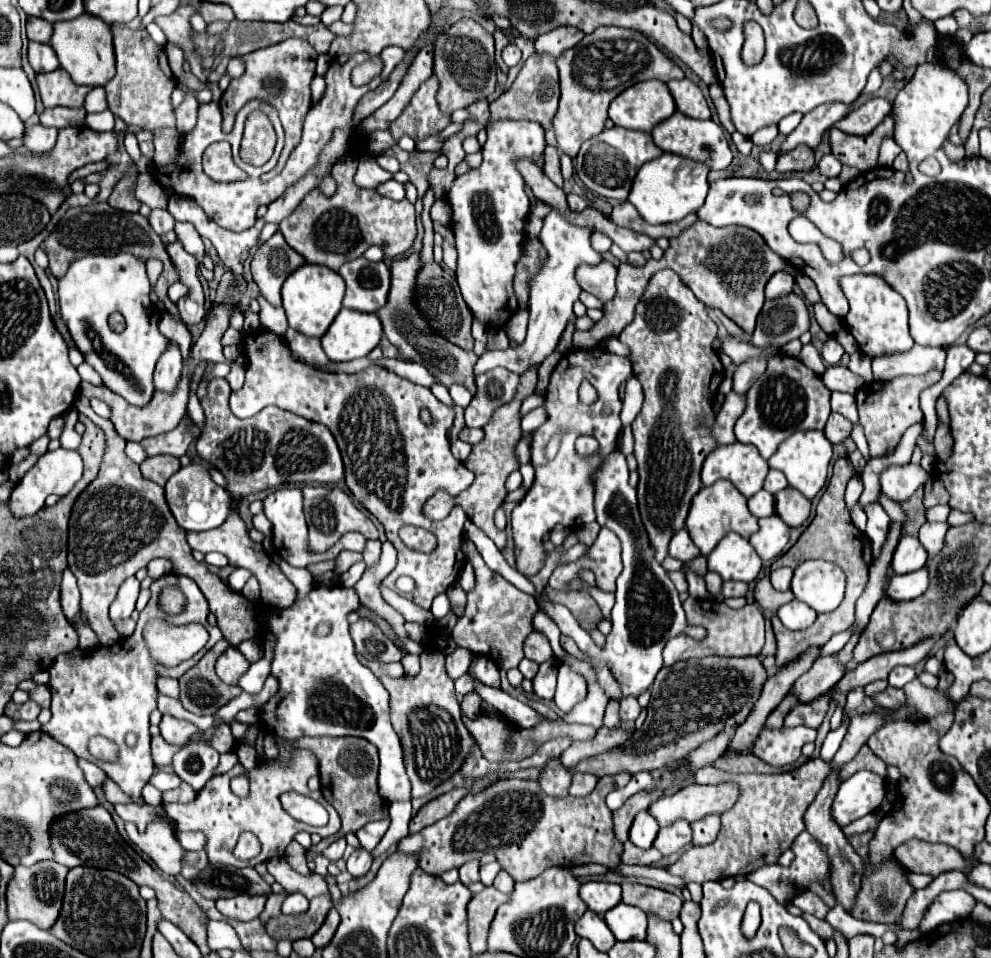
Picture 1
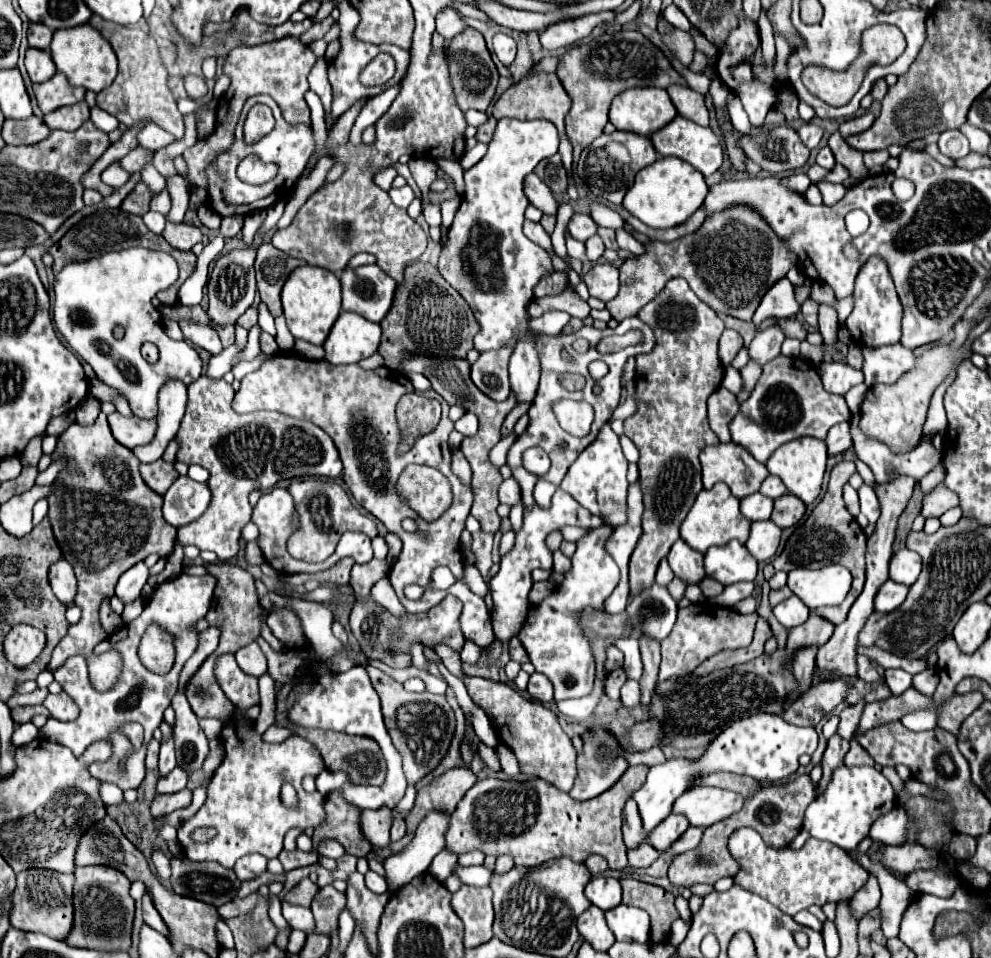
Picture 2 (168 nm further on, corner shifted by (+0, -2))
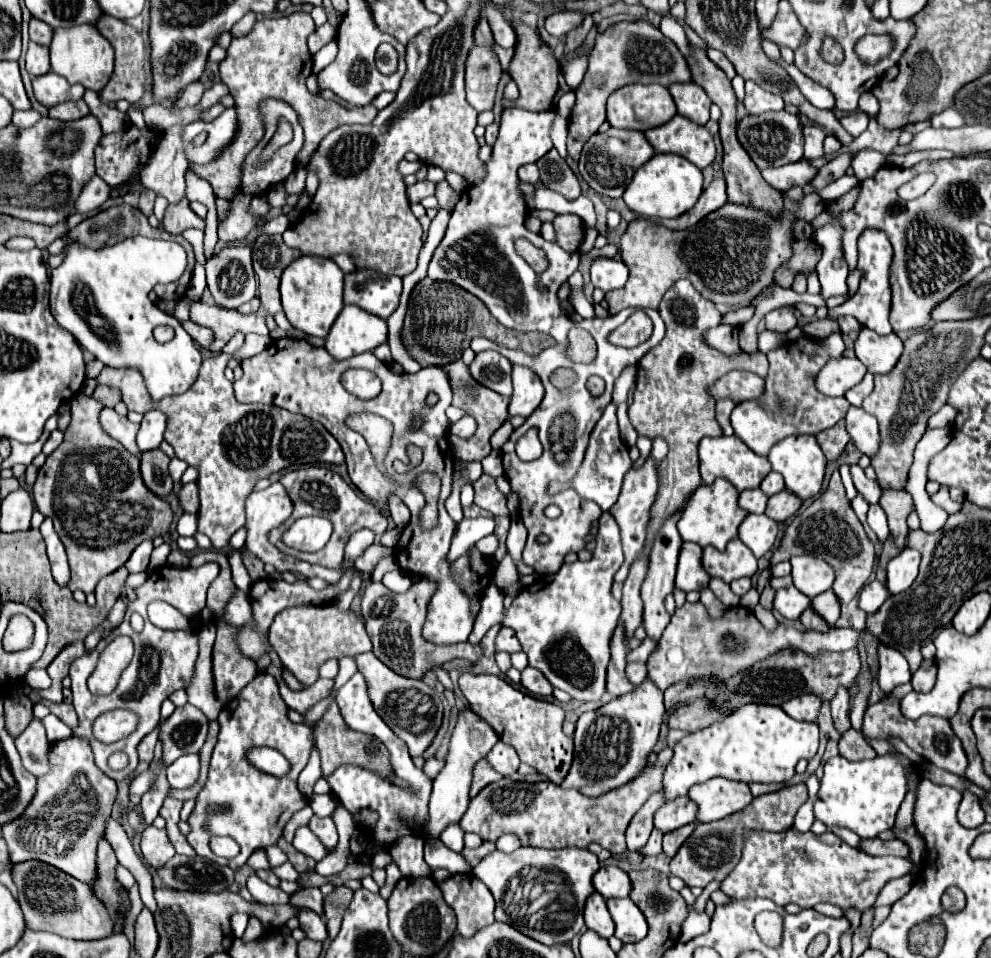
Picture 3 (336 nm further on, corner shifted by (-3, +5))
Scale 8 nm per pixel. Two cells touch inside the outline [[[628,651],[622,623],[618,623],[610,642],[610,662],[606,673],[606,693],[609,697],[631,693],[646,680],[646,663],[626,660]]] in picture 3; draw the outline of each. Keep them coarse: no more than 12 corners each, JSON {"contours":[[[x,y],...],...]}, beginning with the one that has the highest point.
{"contours":[[[622,623],[610,642],[606,693],[619,697],[636,689],[624,672],[628,651]],[[628,661],[624,672],[633,685],[646,680],[646,663]]]}

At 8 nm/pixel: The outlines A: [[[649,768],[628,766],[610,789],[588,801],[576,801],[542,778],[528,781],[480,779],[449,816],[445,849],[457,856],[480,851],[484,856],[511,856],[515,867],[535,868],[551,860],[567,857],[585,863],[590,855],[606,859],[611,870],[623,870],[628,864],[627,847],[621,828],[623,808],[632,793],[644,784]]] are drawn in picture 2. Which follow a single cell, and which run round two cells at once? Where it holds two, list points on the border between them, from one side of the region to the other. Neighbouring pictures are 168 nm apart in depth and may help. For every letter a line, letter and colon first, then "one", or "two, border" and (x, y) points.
A: one

